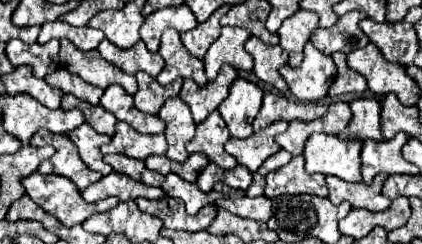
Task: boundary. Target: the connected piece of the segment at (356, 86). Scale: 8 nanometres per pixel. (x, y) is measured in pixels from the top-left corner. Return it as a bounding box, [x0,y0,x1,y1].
[328,52,368,98]

